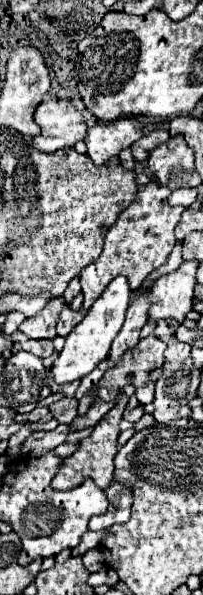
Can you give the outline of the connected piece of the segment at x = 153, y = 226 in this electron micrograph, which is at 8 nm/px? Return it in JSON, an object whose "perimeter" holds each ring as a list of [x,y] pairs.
{"perimeter":[[[150,182],[148,186],[140,186],[138,198],[120,214],[118,222],[110,226],[104,242],[104,250],[98,256],[96,262],[86,266],[80,274],[82,282],[82,294],[84,294],[84,310],[90,310],[92,304],[98,300],[98,296],[104,292],[104,288],[116,278],[116,276],[126,276],[130,290],[138,290],[142,280],[162,266],[176,240],[174,240],[174,228],[180,222],[180,214],[184,212],[182,206],[170,206],[168,204],[168,194],[170,190],[166,186],[160,186],[156,182]]]}

